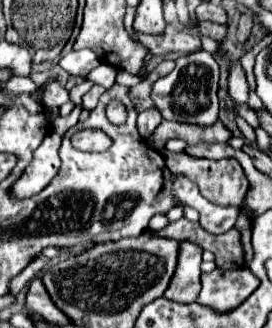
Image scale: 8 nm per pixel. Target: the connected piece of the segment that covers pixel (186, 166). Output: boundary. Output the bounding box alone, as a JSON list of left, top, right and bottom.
[163,151,249,205]

